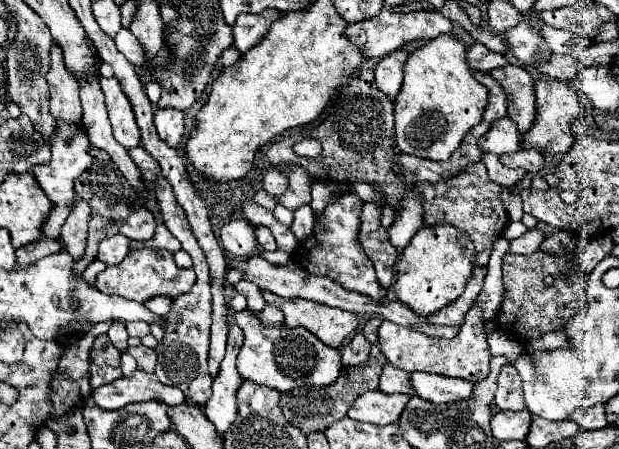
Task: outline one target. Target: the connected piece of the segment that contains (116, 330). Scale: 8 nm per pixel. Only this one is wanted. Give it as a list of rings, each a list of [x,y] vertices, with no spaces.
[[[120,319],[114,321],[109,331],[107,332],[108,337],[110,337],[110,341],[124,353],[126,349],[128,349],[128,345],[126,345],[126,339],[128,339],[128,333],[126,333],[126,327],[124,327],[124,323],[120,321]]]

